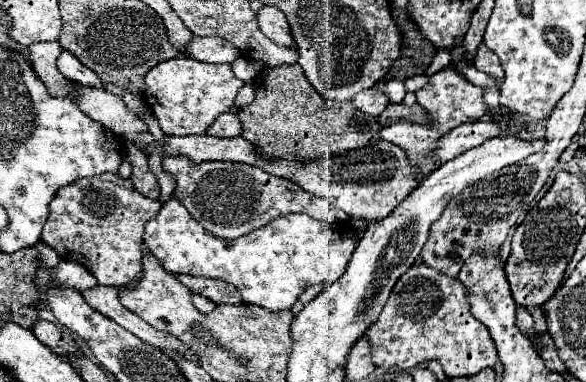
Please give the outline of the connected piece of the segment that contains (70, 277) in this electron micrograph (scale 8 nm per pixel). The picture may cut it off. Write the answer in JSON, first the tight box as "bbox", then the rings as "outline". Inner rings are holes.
{"bbox":[35,260,97,292],"outline":[[[61,260],[59,268],[53,268],[51,272],[43,272],[43,268],[39,268],[35,282],[41,292],[45,292],[47,284],[51,284],[51,282],[75,288],[77,292],[81,292],[83,288],[93,288],[97,284],[95,276],[91,276],[91,272],[87,272],[87,268],[83,268],[81,264],[77,264],[73,260]]]}

